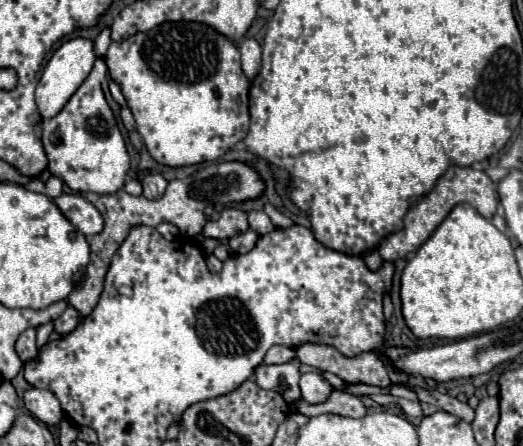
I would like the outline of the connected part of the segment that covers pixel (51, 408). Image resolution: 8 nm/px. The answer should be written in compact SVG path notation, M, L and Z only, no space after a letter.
M29 388L23 396L23 402L25 408L47 426L59 426L59 422L63 420L61 404L49 390Z

